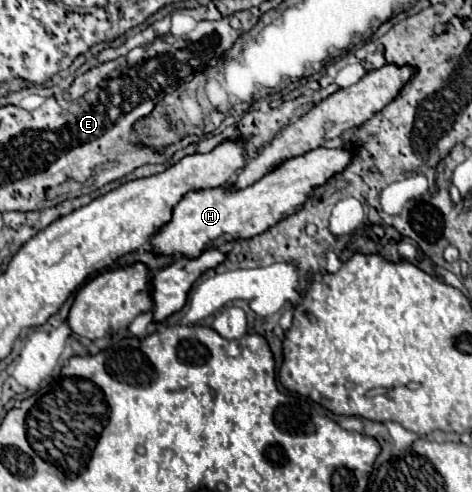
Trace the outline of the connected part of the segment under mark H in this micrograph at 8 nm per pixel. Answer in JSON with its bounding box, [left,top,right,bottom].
[152,149,352,257]

